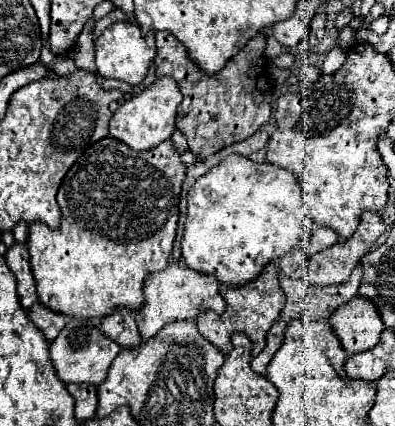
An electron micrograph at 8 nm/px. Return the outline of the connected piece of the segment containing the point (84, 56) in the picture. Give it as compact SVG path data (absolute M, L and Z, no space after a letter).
M90 18L82 30L82 34L78 36L78 50L74 54L70 54L70 58L76 62L78 68L94 72L96 64L94 64L94 44L92 44L92 30L94 30L94 18Z

